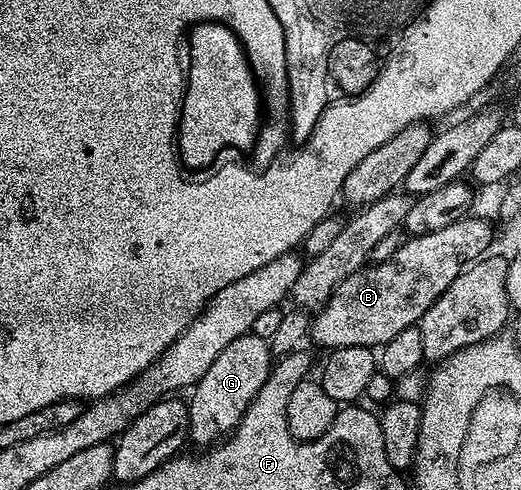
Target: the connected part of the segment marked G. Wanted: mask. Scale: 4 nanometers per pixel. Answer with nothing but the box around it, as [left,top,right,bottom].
[188,332,274,448]

